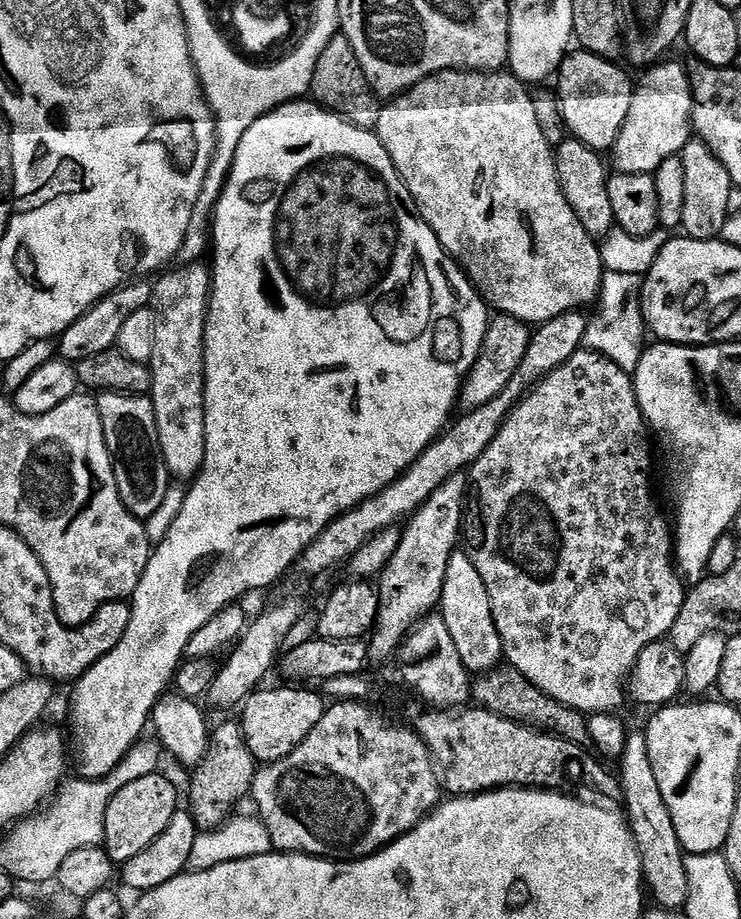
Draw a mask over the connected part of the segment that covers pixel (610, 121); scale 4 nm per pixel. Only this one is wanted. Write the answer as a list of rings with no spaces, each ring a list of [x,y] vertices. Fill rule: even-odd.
[[[573,51],[560,64],[560,108],[573,137],[581,140],[587,148],[601,154],[615,149],[624,128],[627,126],[634,101],[634,84],[616,64],[604,56],[595,56],[595,51]]]

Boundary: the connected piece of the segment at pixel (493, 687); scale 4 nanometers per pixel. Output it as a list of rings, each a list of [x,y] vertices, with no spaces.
[[[497,666],[489,672],[477,675],[472,685],[472,700],[488,712],[504,716],[507,720],[523,722],[529,728],[541,732],[555,734],[563,740],[569,739],[568,716],[569,709],[559,704],[554,698],[550,698],[534,682],[530,682],[517,668],[511,666]]]

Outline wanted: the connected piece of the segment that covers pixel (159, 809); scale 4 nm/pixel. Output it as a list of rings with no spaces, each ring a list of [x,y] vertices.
[[[155,771],[146,774],[146,778],[138,778],[138,782],[130,782],[108,803],[104,815],[102,847],[113,865],[122,866],[130,862],[130,858],[138,858],[138,854],[142,854],[142,850],[154,843],[166,830],[166,826],[170,826],[170,818],[174,818],[181,807],[175,786],[160,775],[159,771]]]

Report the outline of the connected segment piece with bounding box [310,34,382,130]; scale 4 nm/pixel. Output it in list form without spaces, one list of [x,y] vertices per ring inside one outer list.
[[[343,34],[334,37],[322,52],[318,66],[314,70],[310,96],[320,107],[338,113],[359,128],[369,130],[375,129],[376,117],[380,115],[382,109],[381,97],[366,78],[366,70],[362,70],[362,62],[358,60],[354,46],[350,44],[350,38],[346,38]]]

